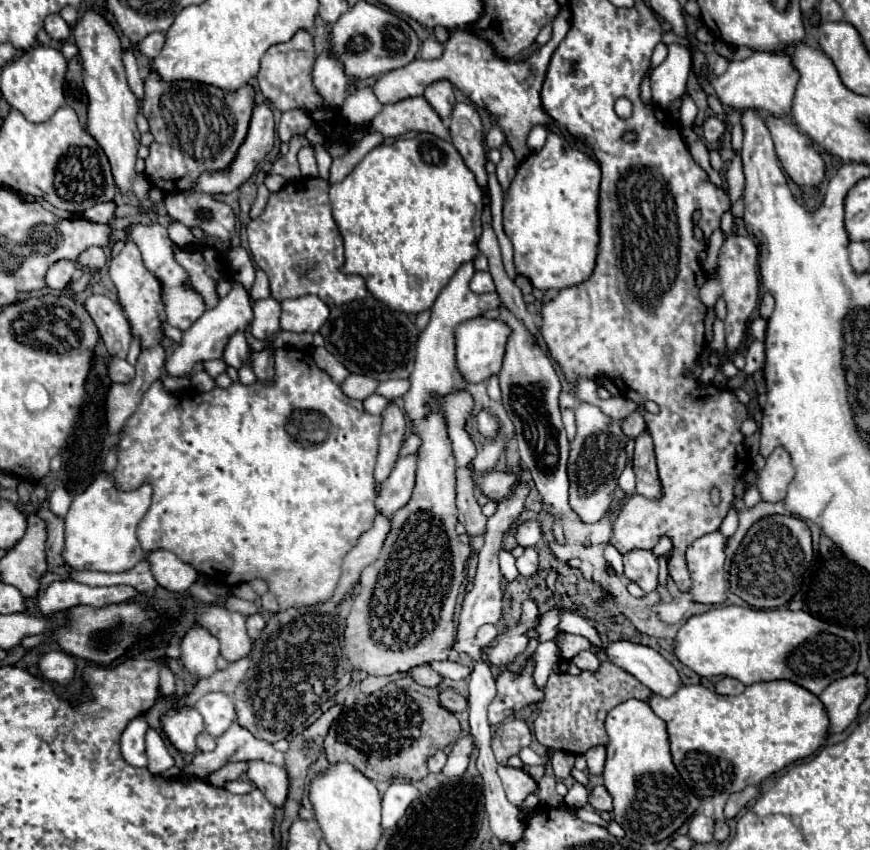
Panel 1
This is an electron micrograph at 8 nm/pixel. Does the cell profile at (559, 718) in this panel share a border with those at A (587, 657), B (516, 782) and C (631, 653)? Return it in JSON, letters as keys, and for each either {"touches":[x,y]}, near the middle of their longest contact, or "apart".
{"A":{"touches":[592,671]},"B":"apart","C":{"touches":[632,675]}}

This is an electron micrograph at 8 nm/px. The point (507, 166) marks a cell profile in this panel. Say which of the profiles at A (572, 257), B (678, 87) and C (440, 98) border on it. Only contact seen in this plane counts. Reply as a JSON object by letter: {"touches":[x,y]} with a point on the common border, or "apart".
{"A":{"touches":[512,177]},"B":"apart","C":"apart"}

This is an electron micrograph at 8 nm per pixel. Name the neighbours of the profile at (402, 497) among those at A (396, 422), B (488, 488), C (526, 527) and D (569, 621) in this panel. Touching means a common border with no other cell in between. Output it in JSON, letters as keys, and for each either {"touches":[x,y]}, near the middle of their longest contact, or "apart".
{"A":{"touches":[389,474]},"B":"apart","C":"apart","D":"apart"}

